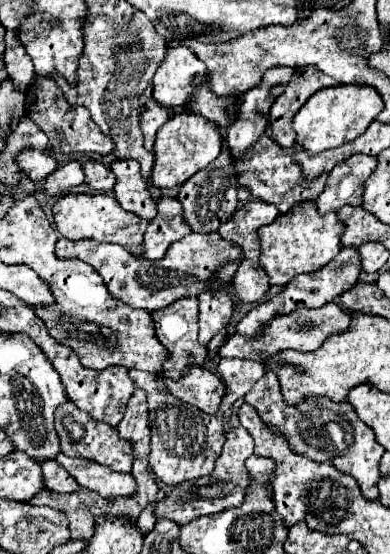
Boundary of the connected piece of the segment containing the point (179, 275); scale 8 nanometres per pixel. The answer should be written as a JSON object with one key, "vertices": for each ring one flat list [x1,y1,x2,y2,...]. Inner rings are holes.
{"vertices":[[218,232,215,233,189,233,181,241,173,243,165,257,159,261,149,261,145,257,135,257,127,249,121,249,121,245,113,243,99,243,93,239,59,239,57,241,57,253,63,259,77,257,91,265,105,281,109,293,127,303,129,307,139,307,147,311,157,311,163,307,169,307,173,301,181,297,197,297,203,291,209,293,221,293,229,289,229,283,223,283,215,277,215,271,227,263,241,263,243,251,241,247,233,245,223,239]]}

